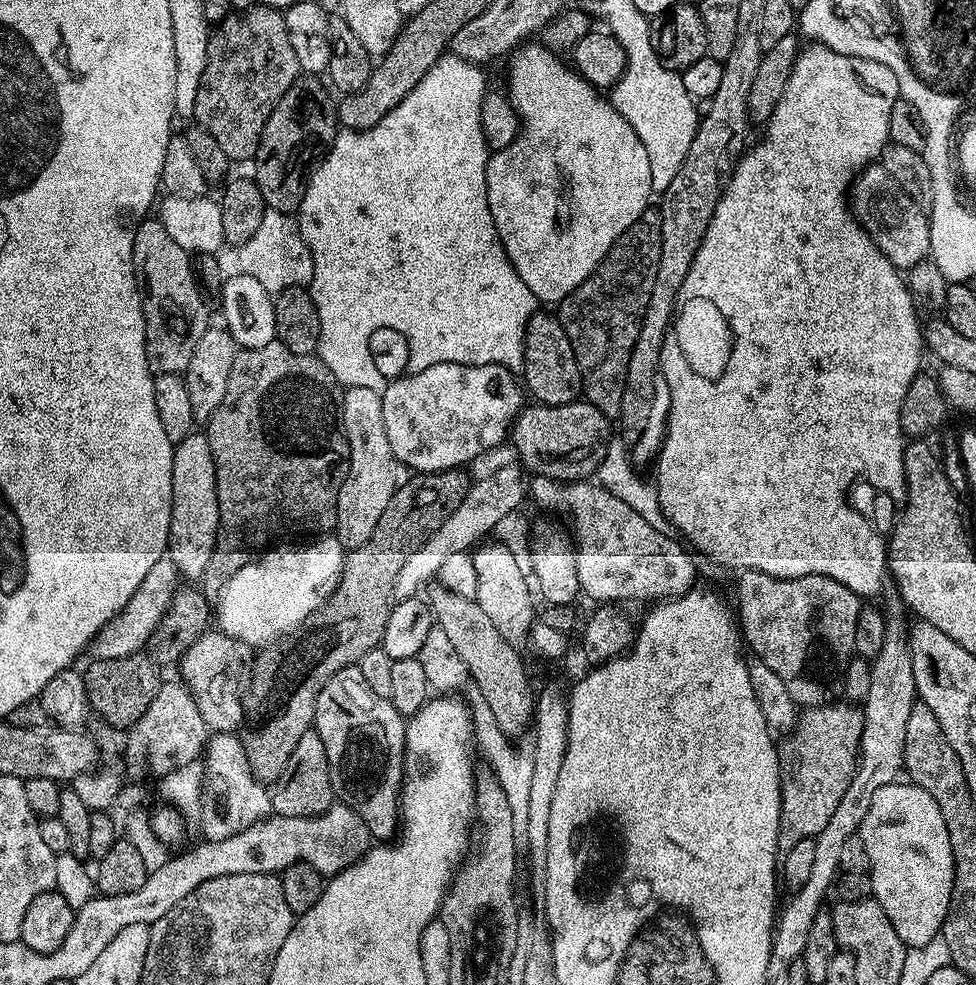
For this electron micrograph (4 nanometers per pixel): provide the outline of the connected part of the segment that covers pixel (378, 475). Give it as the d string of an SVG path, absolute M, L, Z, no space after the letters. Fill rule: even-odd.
M348 386L343 389L340 398L340 424L350 446L348 459L348 477L342 482L336 499L338 518L334 536L345 550L362 546L374 534L382 510L390 506L398 487L396 471L398 465L394 450L390 450L390 441L386 438L386 422L382 422L382 395L372 386Z

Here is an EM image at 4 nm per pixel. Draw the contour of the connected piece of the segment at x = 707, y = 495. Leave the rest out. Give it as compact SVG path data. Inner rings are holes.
M815 42L801 51L794 62L790 82L786 82L786 90L782 90L782 98L768 120L768 133L764 140L758 141L753 148L751 145L737 160L718 206L714 206L710 226L698 246L698 254L694 254L690 274L686 274L686 282L682 282L682 290L678 290L672 326L660 355L662 381L670 386L670 410L667 433L654 460L654 487L669 525L677 528L681 537L688 536L687 543L697 553L700 551L724 568L758 570L778 580L825 576L834 578L834 582L842 582L859 598L878 595L884 576L886 580L886 540L862 513L848 505L848 487L855 480L865 480L870 487L881 488L892 500L900 502L907 497L904 477L906 437L900 429L900 411L910 382L921 375L920 359L926 356L922 320L916 317L918 307L905 277L901 269L892 265L890 258L883 256L867 231L854 219L848 197L858 173L879 161L880 153L890 143L890 110L894 110L899 99L898 78L894 70L882 62L838 54Z

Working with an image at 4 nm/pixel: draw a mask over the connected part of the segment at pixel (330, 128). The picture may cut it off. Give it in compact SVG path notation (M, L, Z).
M301 78L292 85L286 94L272 108L270 118L262 130L260 145L254 157L256 164L256 173L254 179L258 190L262 190L262 198L265 205L274 212L295 213L299 209L302 198L306 194L308 179L312 176L312 171L316 169L317 164L324 159L334 141L338 131L338 121L336 116L337 105L331 100L318 85L315 79Z

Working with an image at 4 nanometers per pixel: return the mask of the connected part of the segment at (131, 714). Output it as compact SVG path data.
M135 652L126 658L93 659L83 671L88 704L91 711L102 718L105 725L128 730L149 709L164 683L163 669L146 652Z

